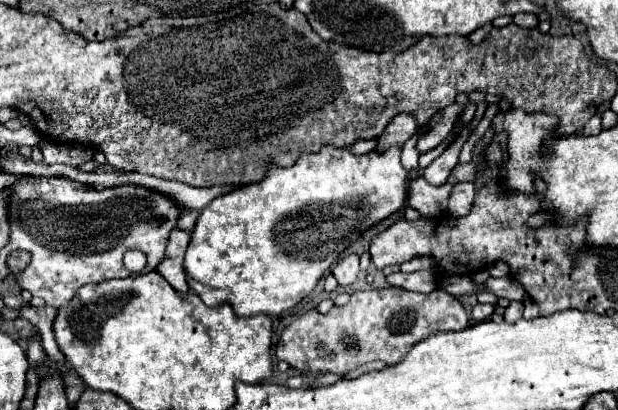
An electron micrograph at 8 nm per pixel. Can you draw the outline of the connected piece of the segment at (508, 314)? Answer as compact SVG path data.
M511 302L511 304L505 308L503 318L505 318L507 322L515 322L515 320L521 318L521 314L523 314L523 302Z

